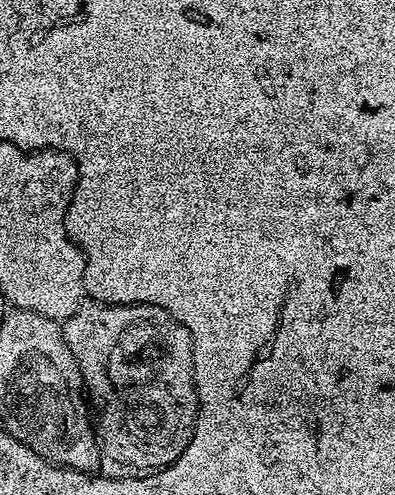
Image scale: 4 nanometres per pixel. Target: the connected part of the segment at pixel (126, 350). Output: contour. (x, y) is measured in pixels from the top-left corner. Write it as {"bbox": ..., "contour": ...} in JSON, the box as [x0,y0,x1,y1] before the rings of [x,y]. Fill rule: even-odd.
{"bbox":[62,300,200,472],"contour":[[[94,300],[79,307],[79,310],[62,323],[63,335],[75,358],[91,358],[87,370],[131,370],[131,402],[159,402],[159,422],[141,424],[131,422],[131,454],[123,446],[123,464],[139,472],[154,472],[172,467],[184,457],[185,448],[192,445],[191,437],[197,429],[200,417],[199,395],[195,384],[193,356],[189,353],[191,337],[182,324],[169,311],[160,306],[109,306]]]}

